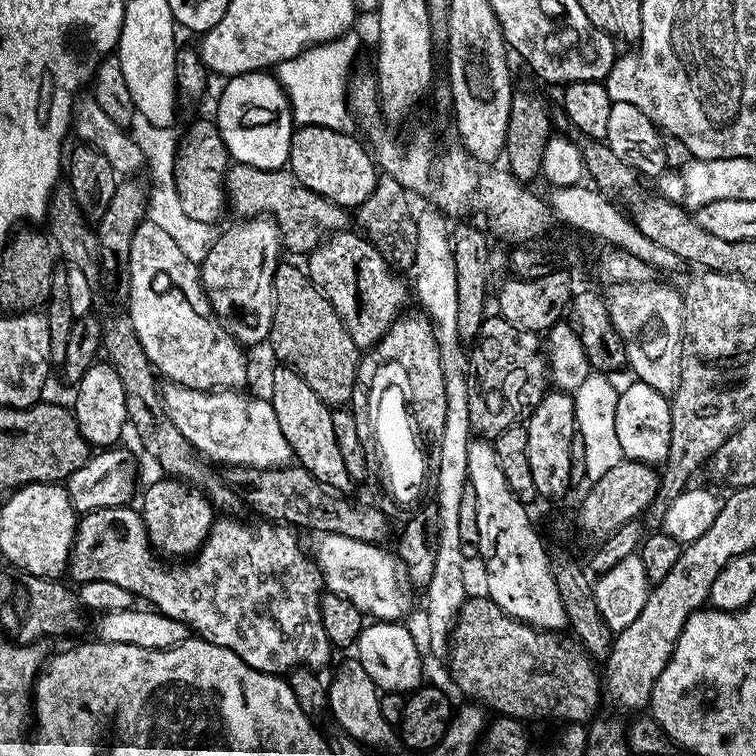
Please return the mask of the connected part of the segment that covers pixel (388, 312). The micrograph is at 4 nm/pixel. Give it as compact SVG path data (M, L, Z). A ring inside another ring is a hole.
M345 230L331 233L328 239L322 240L313 252L307 253L306 260L308 260L306 271L312 280L312 285L326 297L330 306L334 306L334 310L338 314L338 318L342 318L350 338L354 338L356 348L367 350L374 347L388 332L388 327L405 311L404 303L408 300L408 294L410 298L409 285L404 285L396 277L399 275L393 271L380 251L357 231Z

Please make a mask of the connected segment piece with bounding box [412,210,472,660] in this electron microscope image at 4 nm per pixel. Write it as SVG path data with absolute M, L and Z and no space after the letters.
M436 210L417 213L418 247L415 250L414 294L425 315L432 321L433 332L439 344L439 360L443 372L443 386L446 387L446 423L440 440L438 482L434 502L439 510L438 555L433 577L425 589L426 626L431 652L440 660L450 651L450 639L457 614L468 599L466 576L464 574L464 544L459 533L459 511L462 498L468 490L469 446L472 431L469 420L468 352L458 338L458 290L455 277L454 258L451 242L451 227Z

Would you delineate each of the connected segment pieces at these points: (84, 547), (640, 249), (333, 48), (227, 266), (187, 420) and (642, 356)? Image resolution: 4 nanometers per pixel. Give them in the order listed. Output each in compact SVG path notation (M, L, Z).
M135 507L99 508L85 512L76 526L76 537L72 540L72 552L68 556L67 575L72 575L77 585L101 580L122 586L136 598L149 600L152 603L149 605L163 616L182 622L199 639L209 640L238 654L242 662L259 672L288 674L302 667L320 670L334 655L334 649L322 626L322 579L315 559L304 553L296 537L299 535L289 525L279 522L256 522L260 524L252 525L232 520L236 518L220 519L213 523L194 559L173 563L176 565L171 568L168 565L171 563L154 555L154 549L148 543L144 519Z
M583 183L565 184L551 189L552 200L550 207L552 215L557 221L570 224L580 232L585 232L588 236L593 236L596 240L605 240L605 245L621 252L634 254L634 258L642 258L642 262L652 265L653 269L664 272L676 272L682 268L682 262L678 254L670 254L670 250L665 250L663 246L658 246L638 230L638 226L627 215L624 216L611 204L609 197L605 195L599 187L587 186Z
M345 34L324 44L315 44L302 54L277 64L274 75L288 95L292 107L292 119L297 125L326 126L339 132L348 132L354 124L354 113L346 99L353 75L352 63L360 52L360 40L353 34Z
M248 218L236 222L212 244L199 265L200 282L212 311L226 318L230 335L241 345L260 344L272 334L272 287L277 264L281 263L280 230L271 218Z
M171 382L162 388L164 409L170 414L170 422L182 430L182 438L189 440L201 457L217 460L223 466L270 469L289 465L294 458L292 447L282 433L272 402L242 393L240 390L203 392Z
M649 282L647 284L614 284L611 285L610 293L606 296L607 301L607 308L608 308L608 314L609 318L613 324L613 326L617 330L617 334L621 336L622 340L624 341L625 346L625 354L627 358L627 367L629 369L632 368L632 372L637 381L639 383L645 384L646 386L654 386L654 390L658 390L659 392L665 393L665 394L671 394L675 392L676 387L680 385L682 382L682 368L680 372L680 348L676 344L685 343L686 340L686 332L685 332L685 326L684 321L682 319L682 300L681 297L678 295L678 292L675 292L672 288L667 288L664 284L656 284L657 282Z

